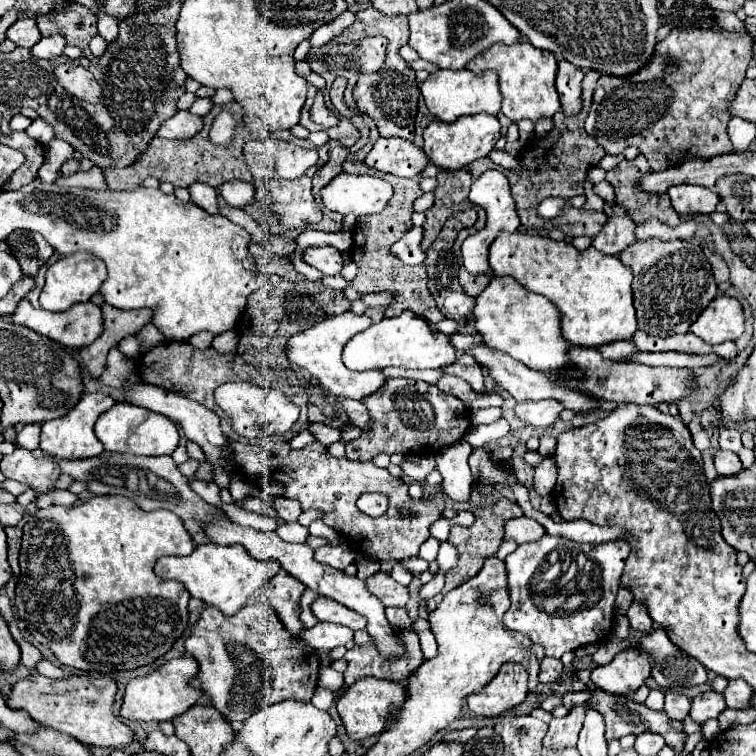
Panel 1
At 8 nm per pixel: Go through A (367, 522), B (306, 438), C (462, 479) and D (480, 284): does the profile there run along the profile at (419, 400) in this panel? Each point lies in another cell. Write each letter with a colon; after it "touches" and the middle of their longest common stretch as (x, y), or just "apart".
A: touches (357, 460)
B: apart
C: touches (448, 445)
D: apart

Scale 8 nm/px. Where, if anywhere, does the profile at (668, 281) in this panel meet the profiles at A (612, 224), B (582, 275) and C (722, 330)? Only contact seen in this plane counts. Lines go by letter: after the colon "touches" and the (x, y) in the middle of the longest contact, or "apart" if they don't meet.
A: touches (626, 247)
B: touches (631, 289)
C: touches (702, 311)

